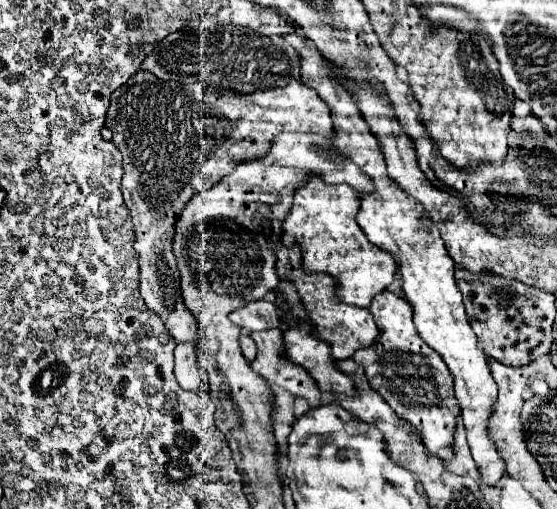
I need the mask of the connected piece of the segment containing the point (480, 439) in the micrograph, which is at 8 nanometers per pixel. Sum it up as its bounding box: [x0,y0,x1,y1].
[285,33,505,487]

